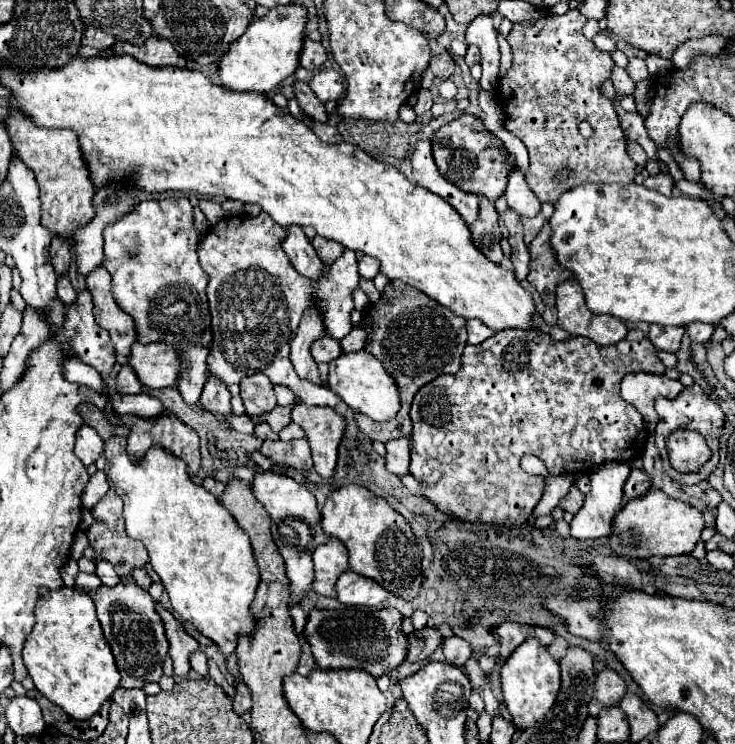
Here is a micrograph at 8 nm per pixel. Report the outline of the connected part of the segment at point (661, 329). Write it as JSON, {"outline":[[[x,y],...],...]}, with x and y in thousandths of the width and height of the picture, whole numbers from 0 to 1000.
{"outline":[[[897,435],[883,438],[883,457],[888,460],[888,465],[907,473],[921,473],[929,449],[932,449],[929,438],[897,438]]]}

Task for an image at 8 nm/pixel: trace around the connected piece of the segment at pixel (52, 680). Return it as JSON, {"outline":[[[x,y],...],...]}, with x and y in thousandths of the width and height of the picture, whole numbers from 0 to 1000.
{"outline":[[[88,788],[75,796],[64,796],[64,793],[59,796],[50,812],[50,839],[45,849],[37,855],[37,863],[31,871],[31,890],[37,895],[39,909],[48,917],[48,925],[61,938],[83,949],[102,968],[118,968],[127,960],[132,960],[135,952],[162,925],[162,914],[165,914],[148,863],[143,860],[137,849],[137,839],[129,828],[127,806],[116,796],[102,796],[99,790],[88,790]]]}

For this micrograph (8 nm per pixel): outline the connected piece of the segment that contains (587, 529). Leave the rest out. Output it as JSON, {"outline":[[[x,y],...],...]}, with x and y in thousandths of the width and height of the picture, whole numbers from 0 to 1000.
{"outline":[[[853,621],[845,624],[818,624],[818,629],[810,629],[801,637],[804,645],[804,661],[796,667],[796,677],[782,688],[777,699],[777,720],[785,726],[801,726],[801,723],[820,723],[831,718],[831,696],[837,685],[845,677],[848,669],[848,651],[856,640],[859,626]]]}

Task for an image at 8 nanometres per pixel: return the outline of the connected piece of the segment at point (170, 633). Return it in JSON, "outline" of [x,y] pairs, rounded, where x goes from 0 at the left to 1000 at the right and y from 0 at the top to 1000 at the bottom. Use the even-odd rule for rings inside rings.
{"outline":[[[214,812],[214,823],[219,833],[224,836],[224,855],[230,860],[230,882],[235,884],[235,898],[244,911],[254,911],[260,903],[257,884],[265,874],[271,874],[271,863],[252,849],[246,836],[235,831],[233,823],[227,823],[219,812]]]}

